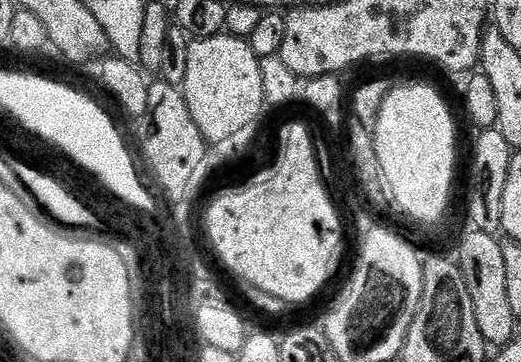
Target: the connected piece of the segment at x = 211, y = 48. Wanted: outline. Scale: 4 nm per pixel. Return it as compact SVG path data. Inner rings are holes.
M223 31L214 37L200 37L191 40L188 47L188 71L184 74L186 80L180 87L187 101L192 119L203 133L207 142L228 139L229 136L241 131L253 121L261 118L262 109L266 105L264 99L264 83L260 79L260 59L252 51L249 40L245 37L231 37Z

